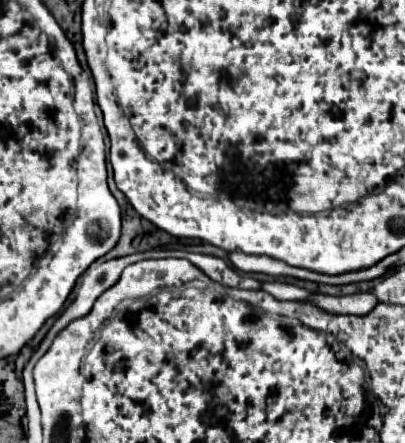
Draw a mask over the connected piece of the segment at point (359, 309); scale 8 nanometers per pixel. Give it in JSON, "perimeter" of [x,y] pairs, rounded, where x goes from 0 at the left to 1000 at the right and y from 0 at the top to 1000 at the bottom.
{"perimeter":[[[780,661],[760,670],[756,684],[820,711],[909,711],[928,693],[933,675],[923,661],[879,661],[859,670],[815,670]]]}

